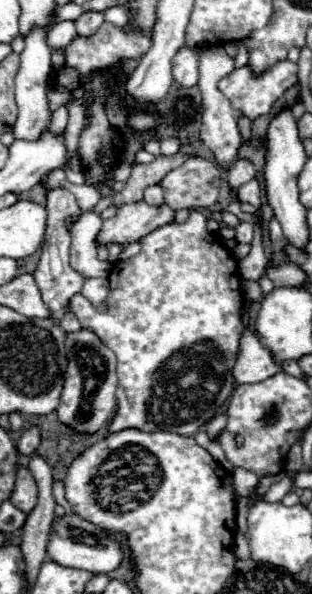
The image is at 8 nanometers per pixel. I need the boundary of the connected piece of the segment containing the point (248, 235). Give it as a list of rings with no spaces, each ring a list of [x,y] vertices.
[[[242,222],[238,228],[236,228],[236,242],[240,244],[250,244],[254,238],[254,226],[250,222]]]

